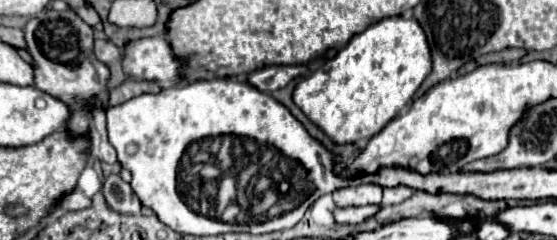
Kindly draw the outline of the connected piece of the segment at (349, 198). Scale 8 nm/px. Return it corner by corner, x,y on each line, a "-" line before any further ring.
359,184
359,186
339,188
339,190
333,192
333,202
335,202
337,208
381,204
381,186
377,186
377,184

